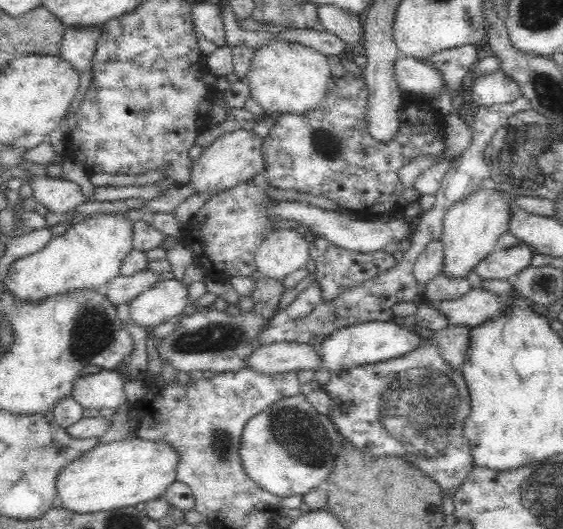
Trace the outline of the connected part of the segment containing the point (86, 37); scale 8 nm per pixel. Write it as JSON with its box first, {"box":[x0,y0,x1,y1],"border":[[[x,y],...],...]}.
{"box":[59,26,101,74],"border":[[[101,26],[68,27],[64,31],[59,56],[80,74],[91,69],[91,62],[96,52],[97,39],[101,35]]]}

